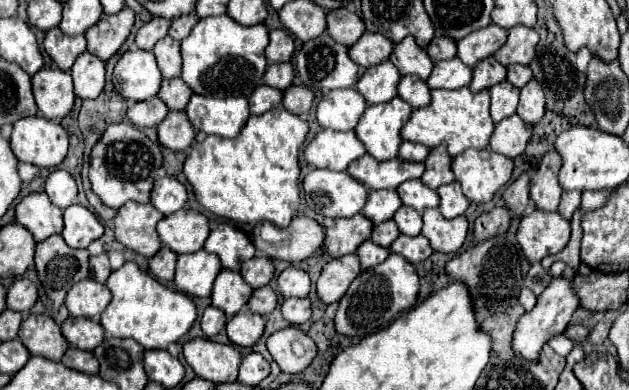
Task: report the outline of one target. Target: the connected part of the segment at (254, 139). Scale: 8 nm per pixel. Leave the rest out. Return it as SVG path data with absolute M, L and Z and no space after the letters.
M284 106L264 112L260 116L250 116L246 126L236 138L208 136L204 142L192 144L192 150L184 162L184 174L192 184L198 202L216 216L232 222L256 224L272 222L278 228L286 228L300 204L300 160L298 152L306 140L310 126L296 114L290 114Z

